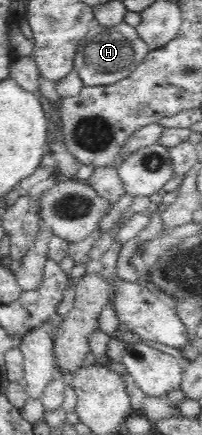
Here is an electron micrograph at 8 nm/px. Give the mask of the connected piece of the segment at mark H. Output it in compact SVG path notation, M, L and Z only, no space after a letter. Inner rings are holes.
M124 21L114 26L93 24L76 49L73 70L87 87L111 85L133 73L143 63L149 50L147 44L139 38L136 27Z

